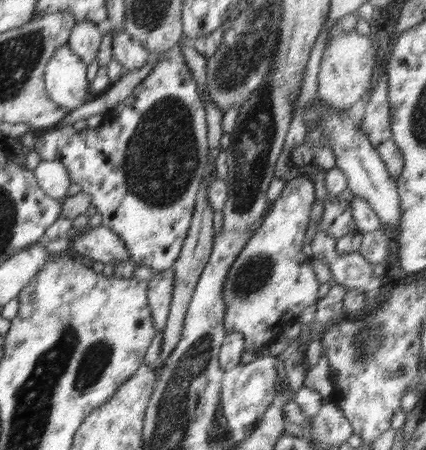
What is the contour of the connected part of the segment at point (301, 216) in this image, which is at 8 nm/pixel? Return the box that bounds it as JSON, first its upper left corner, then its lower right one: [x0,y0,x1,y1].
[221,175,319,352]

